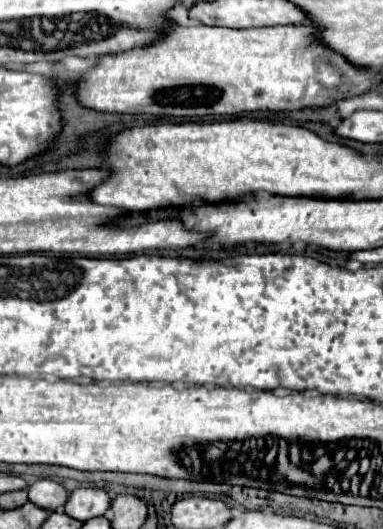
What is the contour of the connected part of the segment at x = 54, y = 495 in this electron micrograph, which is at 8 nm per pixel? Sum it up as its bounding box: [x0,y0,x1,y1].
[29,480,67,512]

